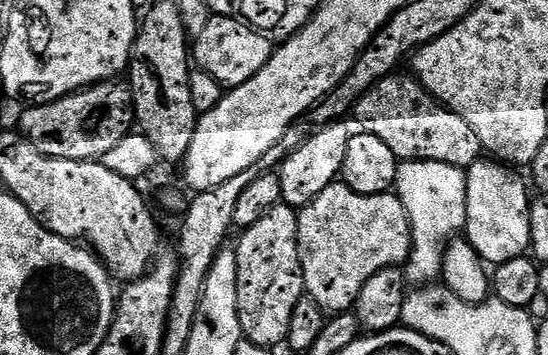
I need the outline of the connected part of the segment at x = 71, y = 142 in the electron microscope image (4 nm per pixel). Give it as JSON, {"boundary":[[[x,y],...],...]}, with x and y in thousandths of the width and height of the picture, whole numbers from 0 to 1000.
{"boundary":[[[201,228],[175,234],[172,245],[159,245],[151,256],[139,256],[113,279],[91,290],[69,290],[44,304],[38,324],[36,377],[89,448],[146,448],[150,454],[184,454],[192,437],[224,397],[246,358],[243,321],[243,259],[228,228]]]}

